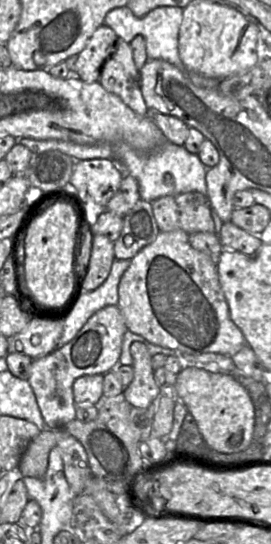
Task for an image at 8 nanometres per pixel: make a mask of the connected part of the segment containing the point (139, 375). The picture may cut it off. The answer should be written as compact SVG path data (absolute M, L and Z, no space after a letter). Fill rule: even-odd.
M133 342L130 353L133 359L134 378L130 385L124 388L122 397L135 407L147 407L162 391L162 387L154 378L152 355L141 342Z

